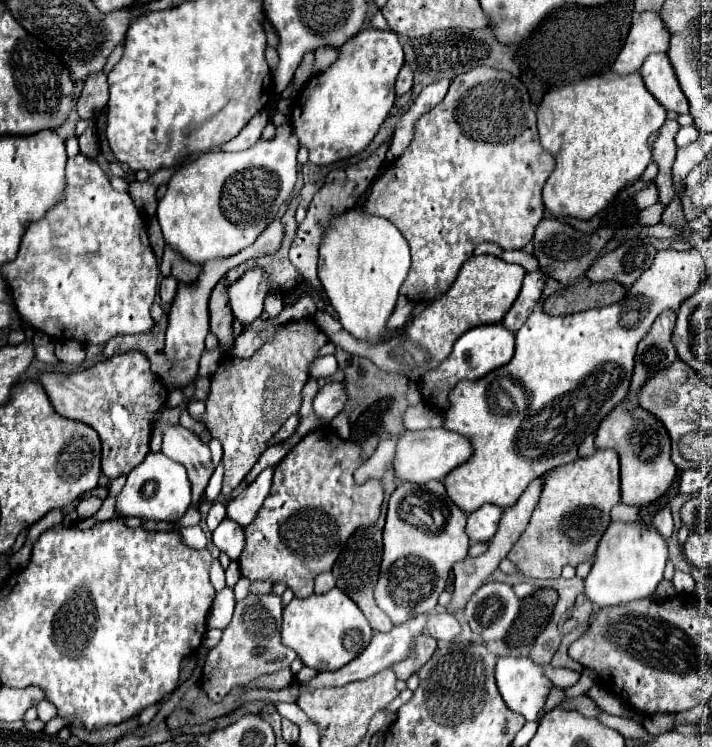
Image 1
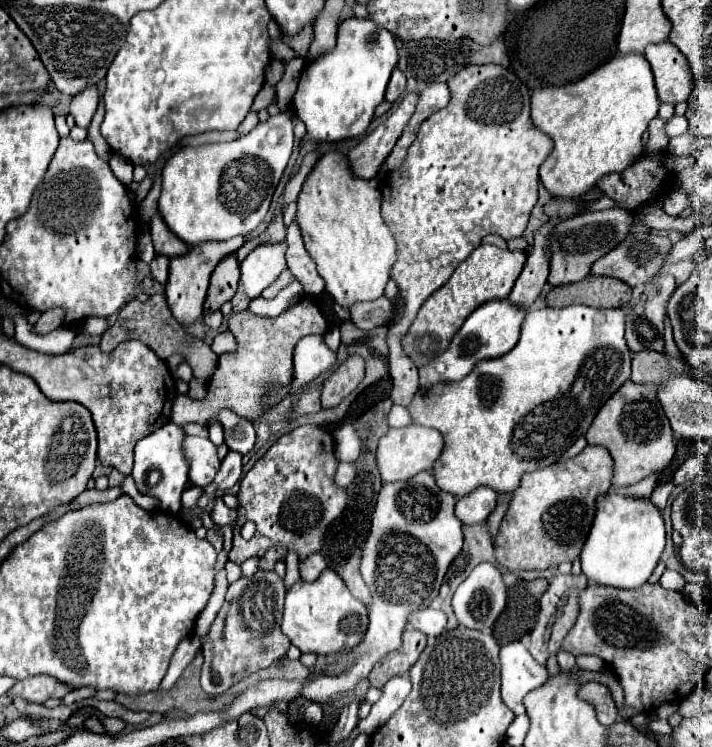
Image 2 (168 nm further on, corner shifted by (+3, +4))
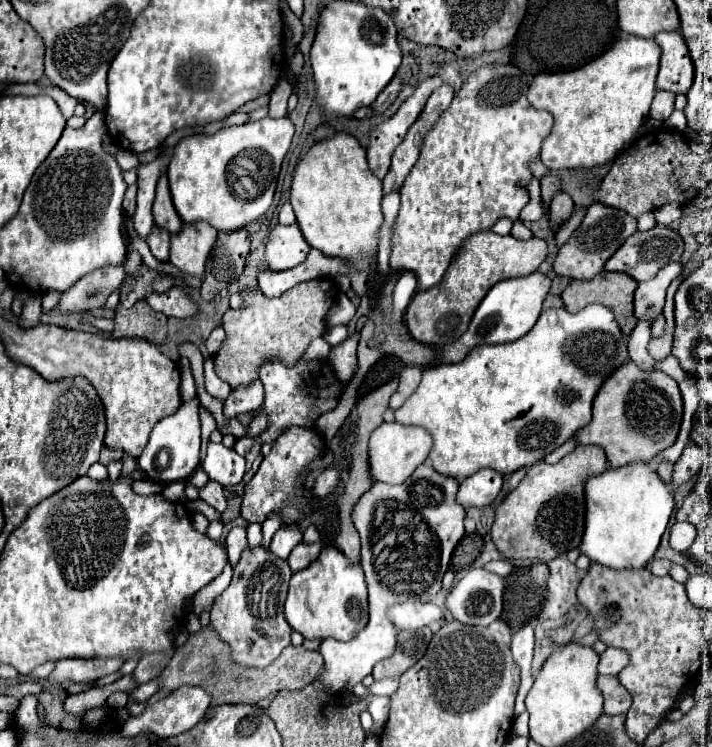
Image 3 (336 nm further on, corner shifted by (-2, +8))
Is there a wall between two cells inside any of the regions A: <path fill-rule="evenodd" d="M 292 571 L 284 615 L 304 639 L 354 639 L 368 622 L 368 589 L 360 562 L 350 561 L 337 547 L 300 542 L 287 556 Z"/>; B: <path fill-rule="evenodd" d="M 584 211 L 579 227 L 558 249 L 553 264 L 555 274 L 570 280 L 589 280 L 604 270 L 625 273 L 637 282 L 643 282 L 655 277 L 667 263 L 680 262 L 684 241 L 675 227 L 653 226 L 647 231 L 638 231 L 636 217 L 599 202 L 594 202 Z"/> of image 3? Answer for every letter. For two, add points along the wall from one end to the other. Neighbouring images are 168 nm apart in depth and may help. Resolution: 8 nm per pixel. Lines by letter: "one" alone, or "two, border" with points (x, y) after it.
A: two, border (323, 545), (315, 560), (292, 573)
B: two, border (637, 231), (633, 232), (604, 263), (604, 269)

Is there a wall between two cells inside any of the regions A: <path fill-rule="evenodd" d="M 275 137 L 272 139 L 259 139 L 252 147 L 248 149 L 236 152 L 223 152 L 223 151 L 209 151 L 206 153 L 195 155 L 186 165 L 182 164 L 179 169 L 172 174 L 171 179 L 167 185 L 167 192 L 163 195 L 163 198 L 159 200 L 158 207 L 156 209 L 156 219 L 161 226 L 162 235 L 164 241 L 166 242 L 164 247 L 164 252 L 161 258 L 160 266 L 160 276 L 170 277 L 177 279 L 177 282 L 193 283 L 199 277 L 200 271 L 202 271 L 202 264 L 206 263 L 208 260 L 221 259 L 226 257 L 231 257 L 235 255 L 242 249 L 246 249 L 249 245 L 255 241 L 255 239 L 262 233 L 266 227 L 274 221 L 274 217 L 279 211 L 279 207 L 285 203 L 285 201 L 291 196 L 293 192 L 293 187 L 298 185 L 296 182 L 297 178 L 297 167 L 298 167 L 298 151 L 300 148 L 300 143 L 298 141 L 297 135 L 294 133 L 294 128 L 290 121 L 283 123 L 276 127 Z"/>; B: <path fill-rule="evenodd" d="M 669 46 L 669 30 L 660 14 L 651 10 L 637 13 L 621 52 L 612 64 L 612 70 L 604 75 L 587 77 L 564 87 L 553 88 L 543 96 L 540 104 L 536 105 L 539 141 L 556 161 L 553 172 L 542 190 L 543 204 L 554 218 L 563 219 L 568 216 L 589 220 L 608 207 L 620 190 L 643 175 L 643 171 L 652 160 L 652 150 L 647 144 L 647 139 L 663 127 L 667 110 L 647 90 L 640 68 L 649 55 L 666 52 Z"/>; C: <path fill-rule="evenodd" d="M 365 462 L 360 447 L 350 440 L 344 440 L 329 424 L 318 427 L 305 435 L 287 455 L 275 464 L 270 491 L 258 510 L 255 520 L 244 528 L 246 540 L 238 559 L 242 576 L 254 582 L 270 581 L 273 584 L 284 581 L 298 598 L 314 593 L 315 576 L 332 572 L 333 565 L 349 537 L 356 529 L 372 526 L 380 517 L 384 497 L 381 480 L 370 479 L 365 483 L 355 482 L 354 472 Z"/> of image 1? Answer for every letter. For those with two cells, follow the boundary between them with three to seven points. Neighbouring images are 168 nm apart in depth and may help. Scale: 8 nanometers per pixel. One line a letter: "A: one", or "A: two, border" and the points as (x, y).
A: two, border (166, 244), (169, 244), (188, 260), (201, 265)
B: two, border (611, 70), (618, 74), (629, 74), (636, 70), (639, 71)
C: one

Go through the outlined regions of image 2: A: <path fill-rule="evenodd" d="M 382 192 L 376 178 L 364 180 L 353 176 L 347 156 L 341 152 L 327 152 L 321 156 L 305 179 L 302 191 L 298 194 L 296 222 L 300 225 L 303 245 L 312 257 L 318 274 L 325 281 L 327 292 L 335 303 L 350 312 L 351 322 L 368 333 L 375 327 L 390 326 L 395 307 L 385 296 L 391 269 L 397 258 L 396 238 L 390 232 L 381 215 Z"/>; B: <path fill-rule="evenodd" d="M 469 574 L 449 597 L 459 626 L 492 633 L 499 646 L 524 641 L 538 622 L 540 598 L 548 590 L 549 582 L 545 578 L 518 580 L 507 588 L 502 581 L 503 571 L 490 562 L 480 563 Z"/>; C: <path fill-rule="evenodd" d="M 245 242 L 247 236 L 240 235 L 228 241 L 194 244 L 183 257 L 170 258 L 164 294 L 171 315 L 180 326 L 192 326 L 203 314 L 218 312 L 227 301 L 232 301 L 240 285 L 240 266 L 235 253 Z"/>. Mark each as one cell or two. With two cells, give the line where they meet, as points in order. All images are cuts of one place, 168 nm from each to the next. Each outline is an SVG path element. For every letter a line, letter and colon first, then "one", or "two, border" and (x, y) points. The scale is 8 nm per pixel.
A: two, border (384, 296), (373, 300), (357, 302), (349, 311)
B: two, border (507, 588), (505, 606), (492, 627), (492, 632)
C: two, border (234, 254), (226, 256), (213, 269), (204, 299), (203, 313)

